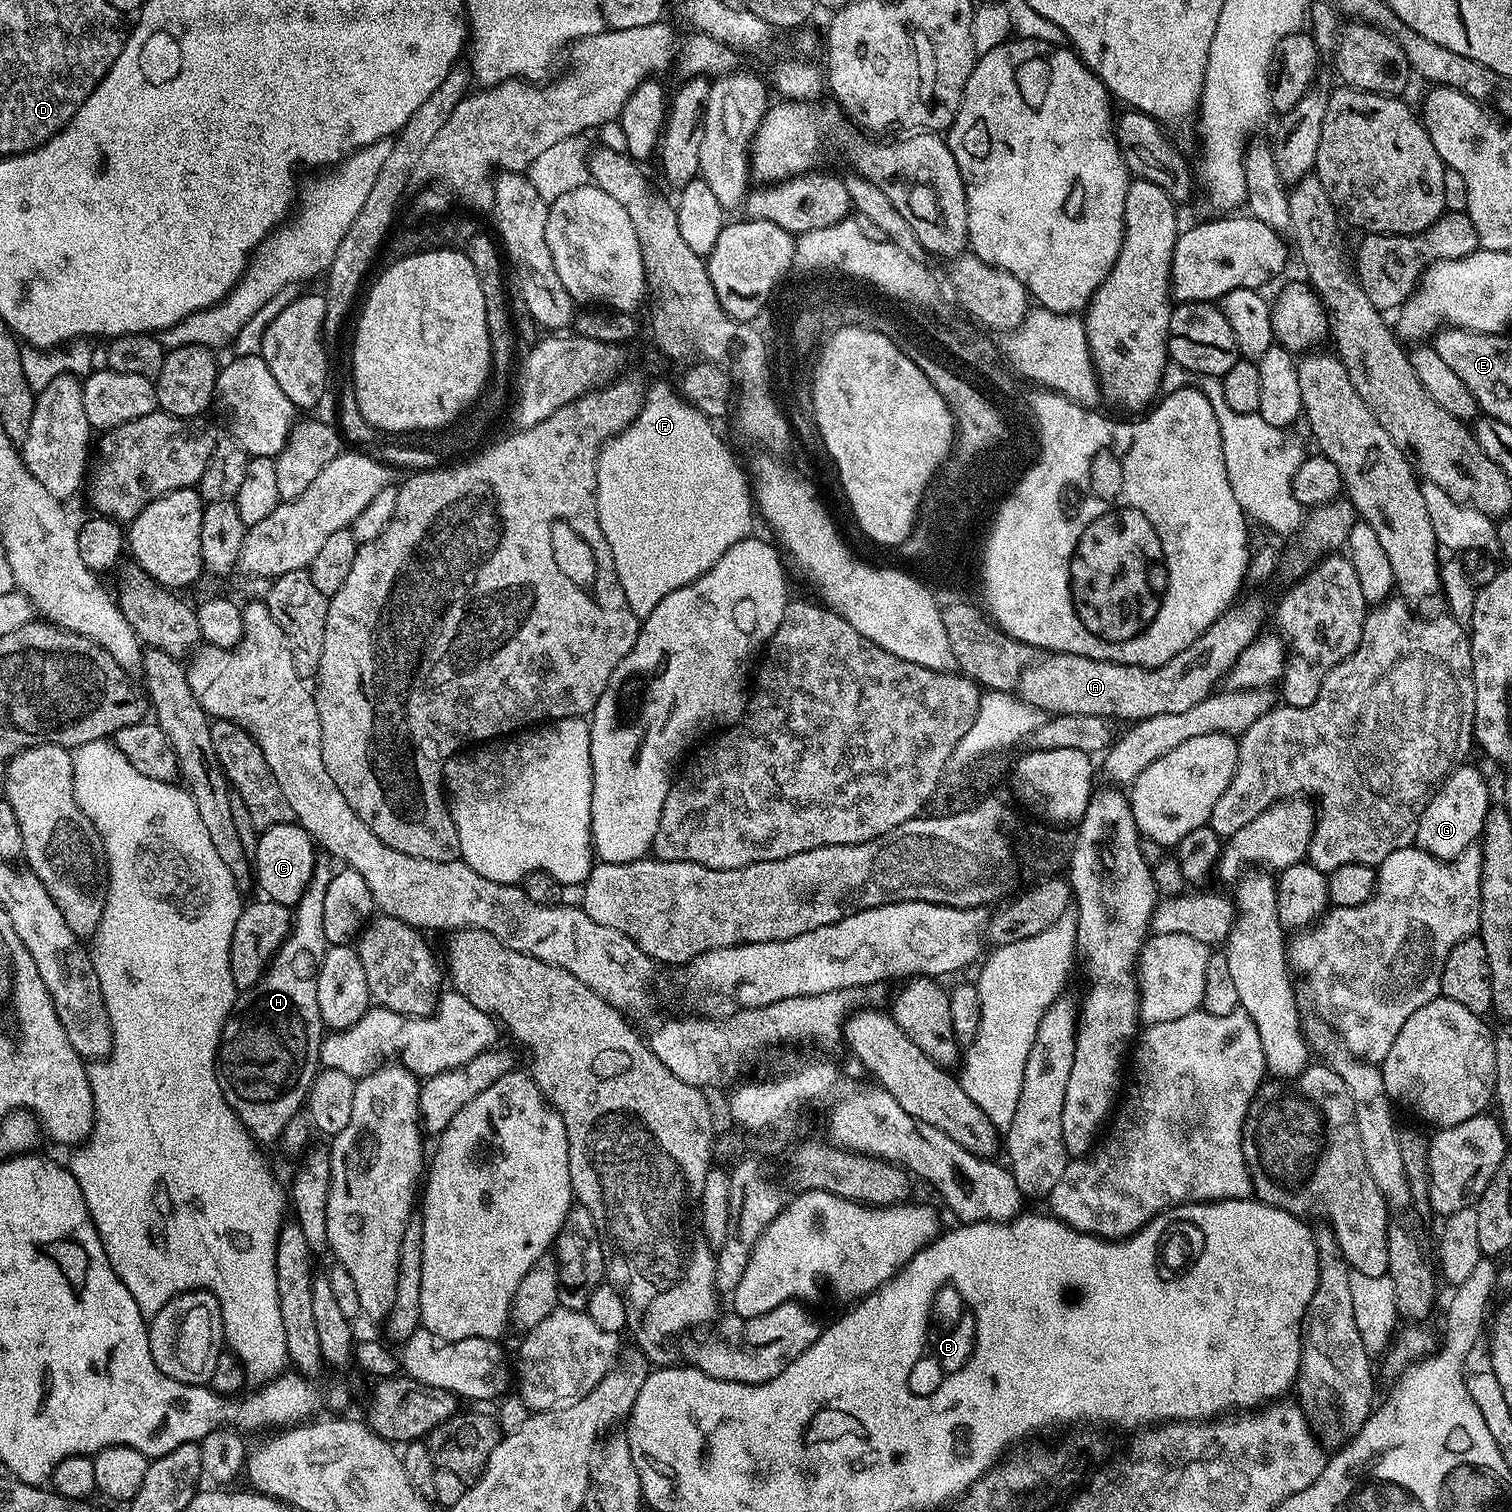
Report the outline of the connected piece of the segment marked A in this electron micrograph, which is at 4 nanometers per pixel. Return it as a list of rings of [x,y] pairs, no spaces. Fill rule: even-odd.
[[[1244,600],[1233,603],[1228,611],[1223,612],[1215,622],[1213,622],[1205,632],[1199,636],[1194,642],[1190,642],[1190,646],[1186,646],[1186,650],[1182,650],[1182,654],[1178,654],[1174,658],[1170,658],[1170,662],[1159,664],[1156,668],[1141,668],[1139,664],[1116,664],[1112,660],[1095,660],[1089,656],[1082,654],[1070,654],[1069,652],[1054,652],[1051,654],[1041,655],[1041,660],[1036,660],[1032,665],[1025,667],[1020,673],[1020,680],[1015,686],[1021,700],[1030,702],[1030,706],[1038,706],[1042,711],[1049,714],[1061,716],[1062,714],[1094,714],[1116,720],[1128,720],[1127,722],[1135,722],[1145,720],[1146,718],[1154,718],[1154,714],[1178,714],[1181,710],[1190,710],[1190,706],[1198,706],[1198,702],[1202,702],[1208,695],[1211,695],[1216,683],[1223,681],[1228,675],[1228,671],[1234,666],[1234,662],[1238,660],[1238,654],[1242,654],[1242,650],[1246,650],[1246,646],[1250,646],[1250,642],[1254,642],[1256,637],[1261,635],[1264,624],[1264,604],[1260,600]]]

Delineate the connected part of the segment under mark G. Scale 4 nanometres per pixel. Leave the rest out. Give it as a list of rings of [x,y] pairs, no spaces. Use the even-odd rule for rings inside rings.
[[[1462,764],[1453,767],[1436,793],[1428,797],[1428,805],[1422,810],[1418,822],[1416,844],[1440,860],[1453,860],[1462,854],[1462,850],[1473,847],[1481,839],[1490,807],[1488,784],[1483,774],[1468,764]]]

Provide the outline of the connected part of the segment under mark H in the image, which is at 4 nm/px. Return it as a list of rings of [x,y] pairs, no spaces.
[[[317,855],[316,865],[314,866],[314,874],[310,878],[310,882],[306,886],[306,890],[302,894],[302,898],[294,906],[292,912],[292,926],[288,930],[288,936],[284,940],[284,944],[276,951],[272,958],[272,963],[264,969],[264,975],[261,976],[259,982],[247,990],[241,991],[235,997],[232,1011],[227,1013],[224,1029],[218,1037],[218,1047],[216,1049],[216,1083],[220,1085],[224,1101],[232,1107],[232,1115],[237,1116],[240,1120],[240,1127],[247,1132],[251,1139],[259,1142],[261,1145],[279,1141],[284,1135],[284,1127],[290,1122],[290,1118],[294,1118],[305,1107],[308,1099],[308,1092],[312,1089],[312,1081],[315,1080],[320,1064],[320,1041],[326,1035],[326,1029],[320,1011],[318,1010],[318,970],[322,966],[322,958],[324,953],[328,951],[330,945],[326,938],[326,930],[322,930],[322,913],[324,903],[326,902],[326,889],[330,887],[334,864],[327,855]]]

